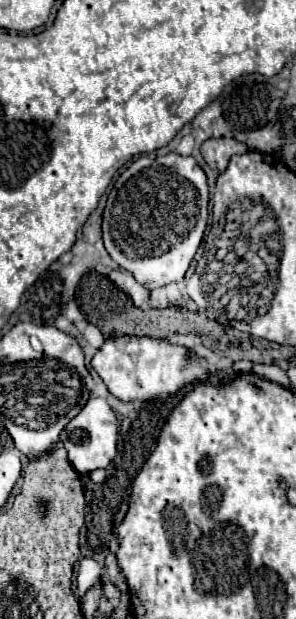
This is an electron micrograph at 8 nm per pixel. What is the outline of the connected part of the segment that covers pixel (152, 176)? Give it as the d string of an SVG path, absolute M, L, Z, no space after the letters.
M170 152L164 156L142 156L132 162L116 180L114 190L108 194L104 208L104 246L110 258L126 272L146 286L148 290L166 286L170 282L180 282L194 260L194 254L204 236L204 222L208 220L208 182L204 170L198 166L194 156L180 156Z

